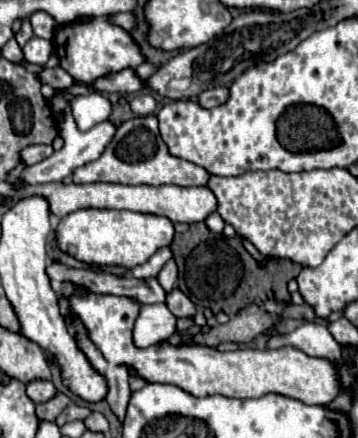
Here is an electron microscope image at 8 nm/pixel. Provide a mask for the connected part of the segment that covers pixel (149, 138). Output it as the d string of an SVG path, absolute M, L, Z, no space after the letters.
M143 116L143 118L131 118L117 126L117 132L111 140L111 144L105 148L103 156L99 160L93 160L91 164L85 164L83 168L77 168L73 172L75 184L93 184L93 182L109 182L109 184L177 184L177 186L205 186L209 180L209 174L205 168L199 168L187 160L175 158L167 152L165 142L155 136L155 116Z

